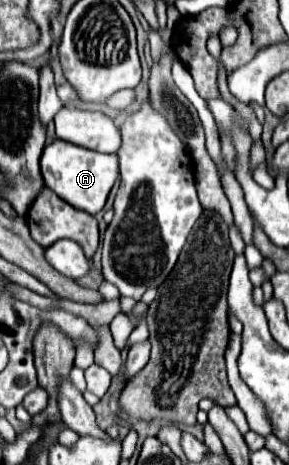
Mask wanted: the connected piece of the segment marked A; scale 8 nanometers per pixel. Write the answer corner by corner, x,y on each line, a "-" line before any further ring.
55,139
51,145
43,149
41,155
41,175
45,185
57,193
69,205
87,211
91,215
99,213
113,189
115,181
119,179
119,161
117,155
105,155
99,151
89,151
85,147
77,147
69,141

